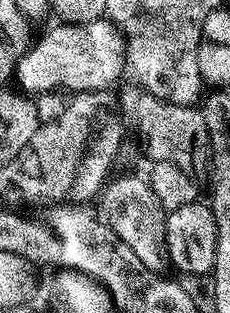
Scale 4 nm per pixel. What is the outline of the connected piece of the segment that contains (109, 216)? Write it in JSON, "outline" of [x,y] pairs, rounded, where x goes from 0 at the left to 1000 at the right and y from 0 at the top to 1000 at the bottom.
{"outline":[[[509,562],[457,588],[430,617],[439,665],[430,687],[461,706],[483,735],[570,796],[639,850],[639,863],[704,875],[739,866],[735,815],[717,786],[717,693],[726,687],[713,658],[674,633],[643,572],[613,562]]]}

